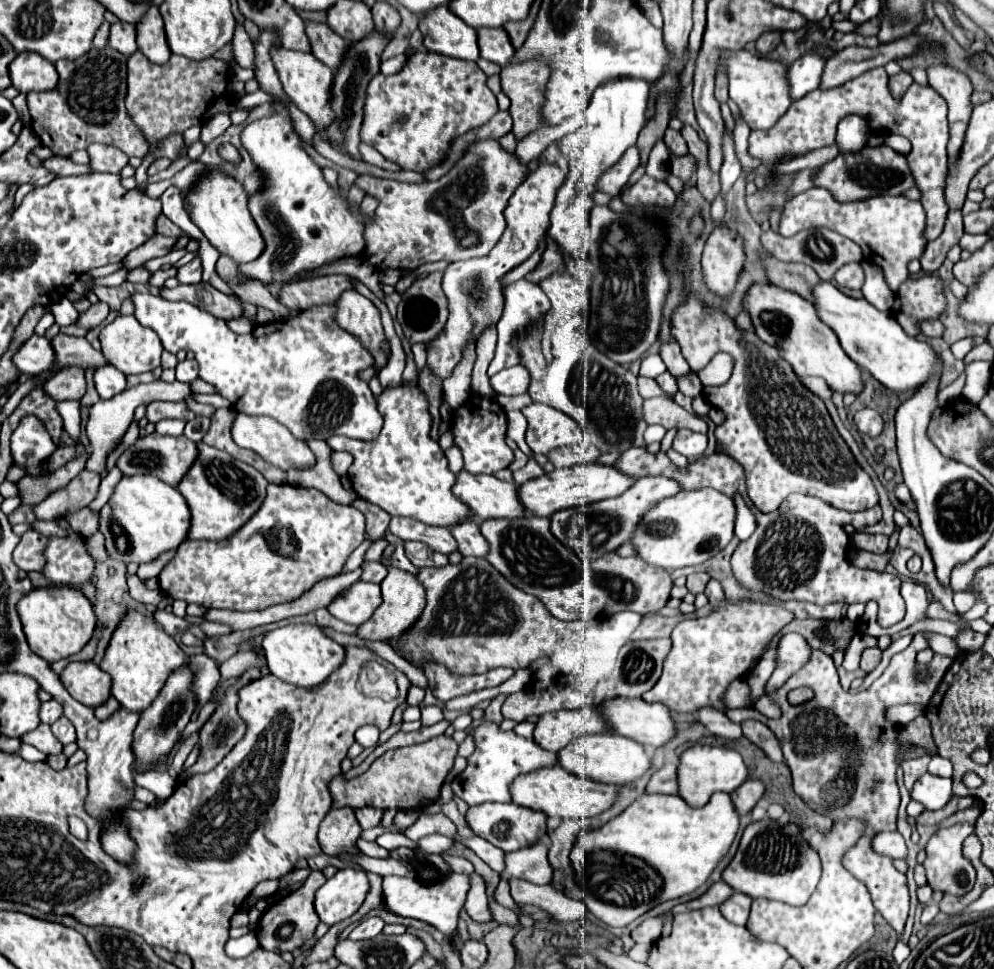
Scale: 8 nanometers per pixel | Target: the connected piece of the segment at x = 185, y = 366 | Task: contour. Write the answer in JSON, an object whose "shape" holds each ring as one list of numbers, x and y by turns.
{"shape":[[183,360,177,364,177,380,179,382,191,382,197,378,197,362,195,360]]}

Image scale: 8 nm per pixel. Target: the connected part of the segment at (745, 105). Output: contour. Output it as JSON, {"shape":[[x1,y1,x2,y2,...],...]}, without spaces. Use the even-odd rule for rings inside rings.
{"shape":[[739,50,723,52,721,64,727,64,729,68,729,98,738,105,749,128,771,128,791,106,791,98,787,98,787,66,783,62]]}

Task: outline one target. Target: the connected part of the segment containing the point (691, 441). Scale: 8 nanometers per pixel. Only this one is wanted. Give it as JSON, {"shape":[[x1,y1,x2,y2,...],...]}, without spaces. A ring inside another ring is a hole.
{"shape":[[679,430,675,440,673,440,673,448,677,452,681,452,683,456,687,456,689,460,701,458,705,448,707,448,707,436,705,434,697,434,691,430]]}

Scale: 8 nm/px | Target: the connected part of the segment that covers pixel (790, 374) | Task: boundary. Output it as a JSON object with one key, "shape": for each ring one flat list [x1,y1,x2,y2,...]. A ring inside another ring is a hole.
{"shape":[[681,252,677,268,683,274,683,292,685,300,673,310,671,316,671,334,679,342,681,352,685,360,689,362,691,370,699,371,707,366,707,362,717,354,725,352,733,356,733,374,729,382,725,382,719,388,703,388,703,396,707,402,711,402,715,408,723,410,727,414,727,420,715,428,717,444,721,444,723,452,737,460,745,468,745,482,747,482,747,494,753,500,753,504,761,512,771,512,777,510,783,498,787,498,793,492,801,492,807,496,817,496,825,500,827,504,847,510,847,512,859,512,873,508,879,502,877,490,869,478,867,472,857,464,855,456,851,454,849,446,837,432,823,400,809,392,801,378,783,362,783,358,777,356,775,346,767,344,757,344,757,334,751,330,741,330,723,310,707,308,689,288,689,274,691,274,691,264,689,264,689,254]]}

